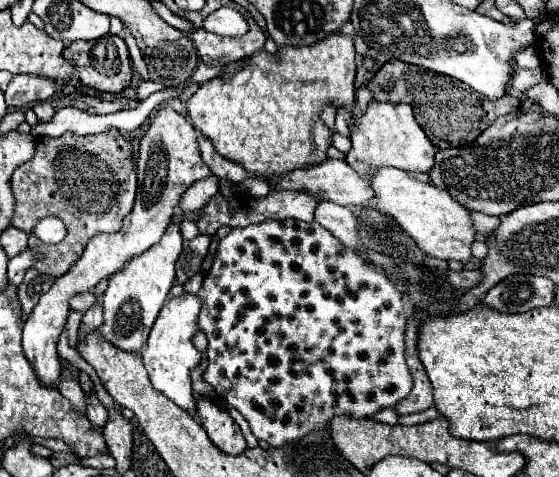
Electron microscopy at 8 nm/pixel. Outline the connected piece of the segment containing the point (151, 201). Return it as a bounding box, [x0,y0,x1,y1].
[23,107,213,387]

